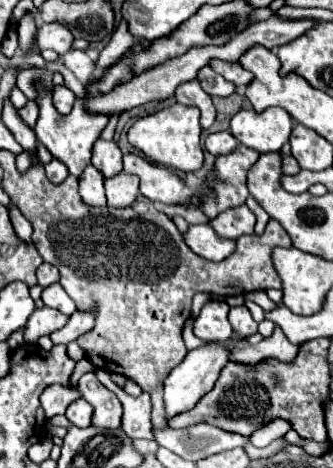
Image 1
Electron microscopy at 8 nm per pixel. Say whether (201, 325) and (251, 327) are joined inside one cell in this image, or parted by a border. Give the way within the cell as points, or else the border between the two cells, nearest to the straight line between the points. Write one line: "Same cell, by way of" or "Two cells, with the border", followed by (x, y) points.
Two cells, with the border (231, 308), (229, 312), (229, 322), (232, 324), (235, 337)

